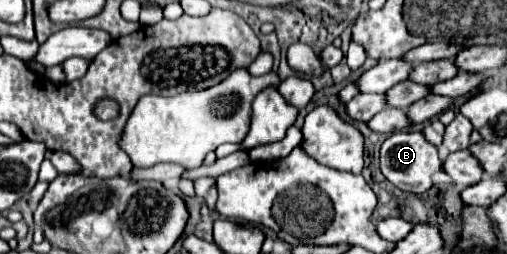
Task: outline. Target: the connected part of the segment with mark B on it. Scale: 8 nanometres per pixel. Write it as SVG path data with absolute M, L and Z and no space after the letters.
M400 130L394 132L390 138L380 148L380 170L390 180L392 184L398 184L396 188L404 192L414 192L414 194L424 194L434 186L432 176L442 170L442 160L438 156L438 148L432 146L422 132L410 132L410 130Z

